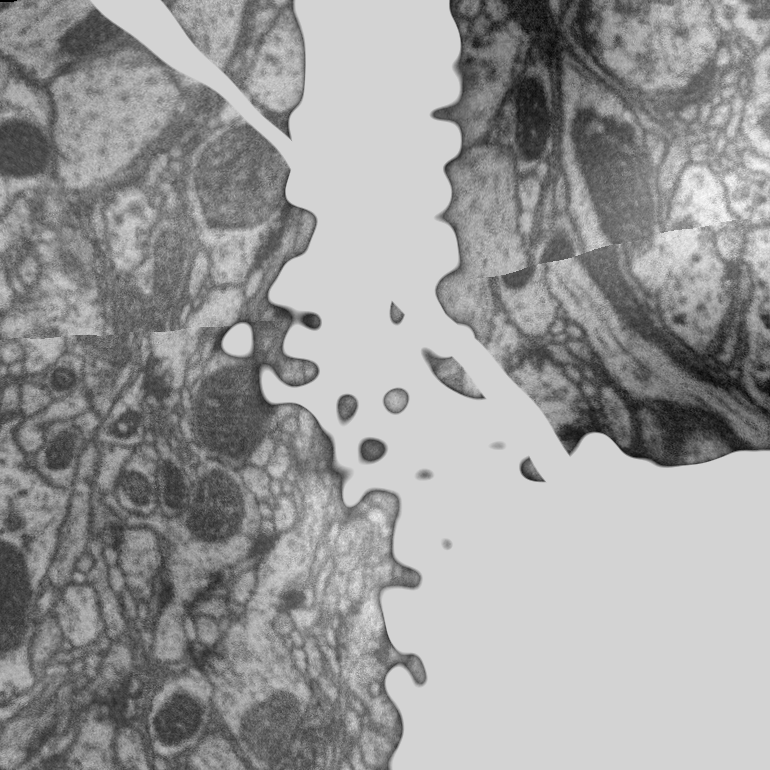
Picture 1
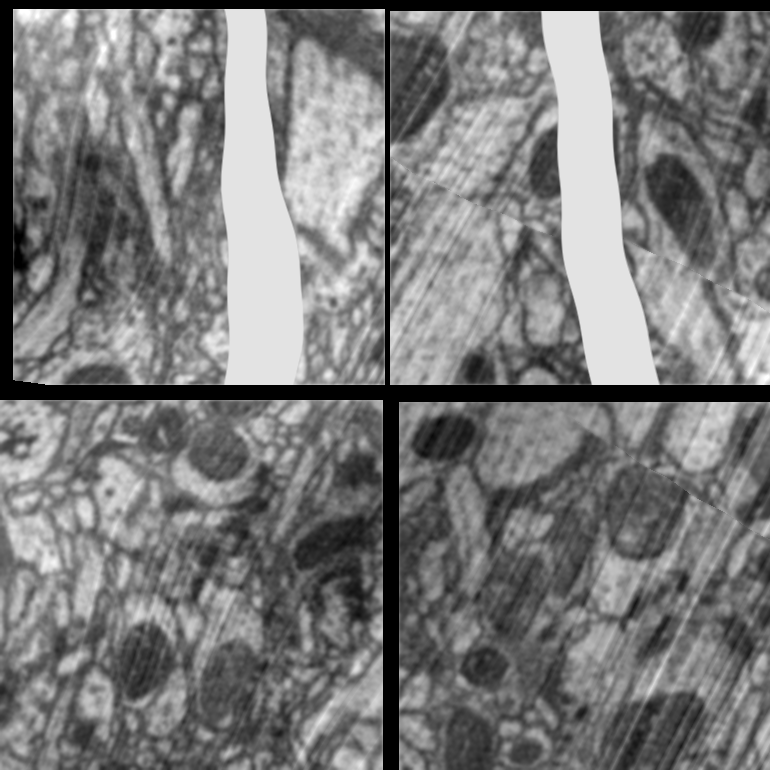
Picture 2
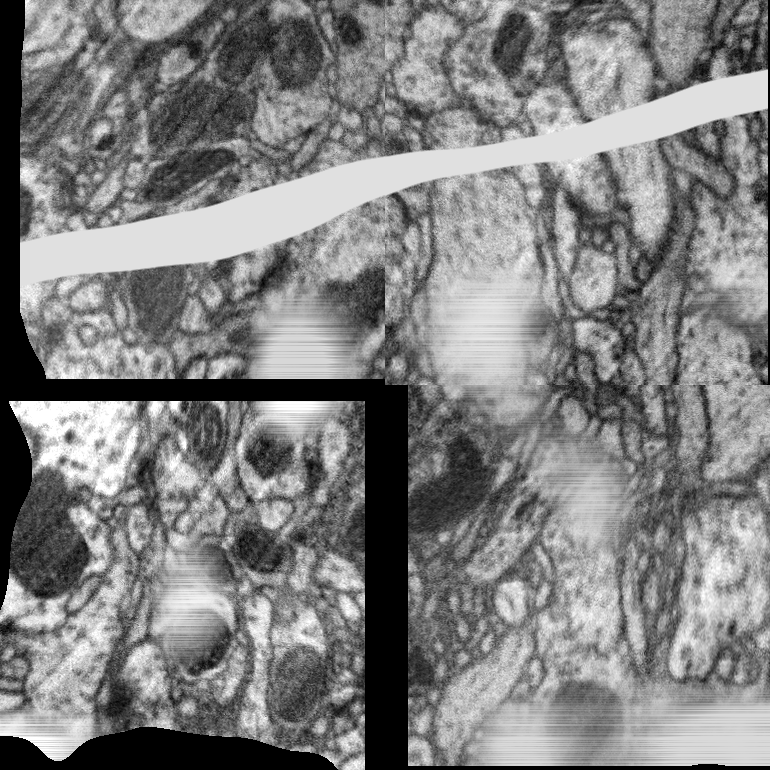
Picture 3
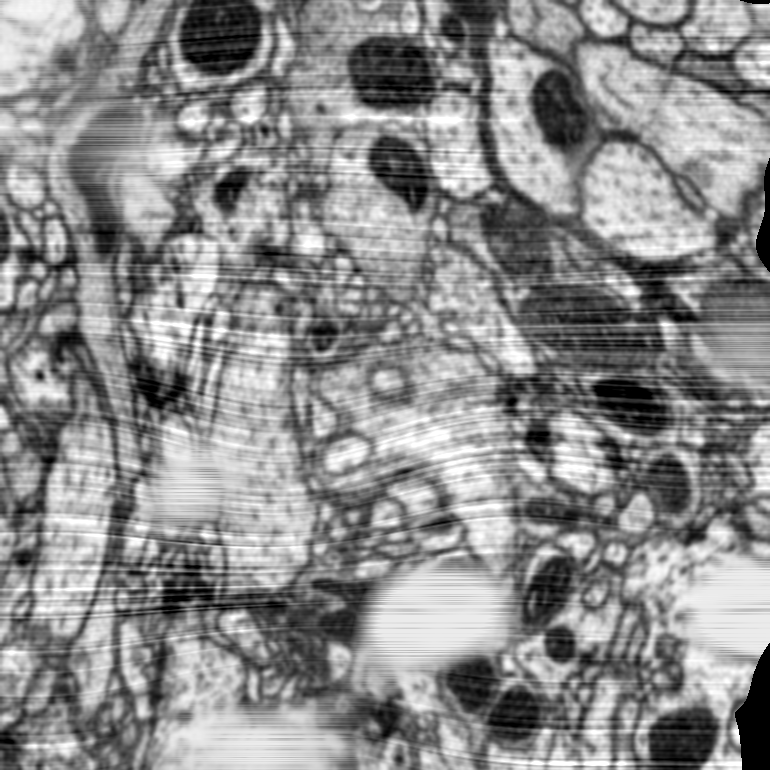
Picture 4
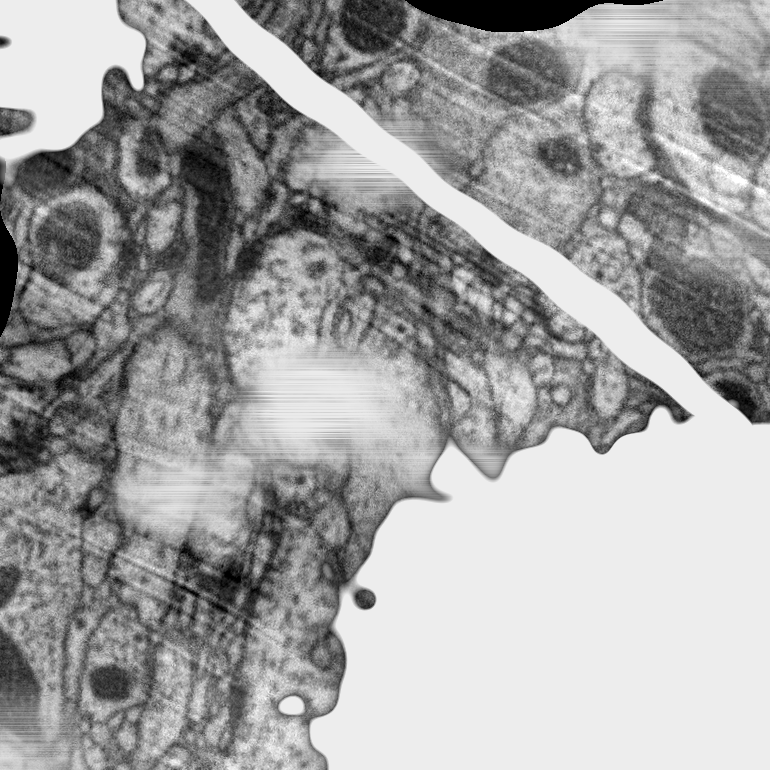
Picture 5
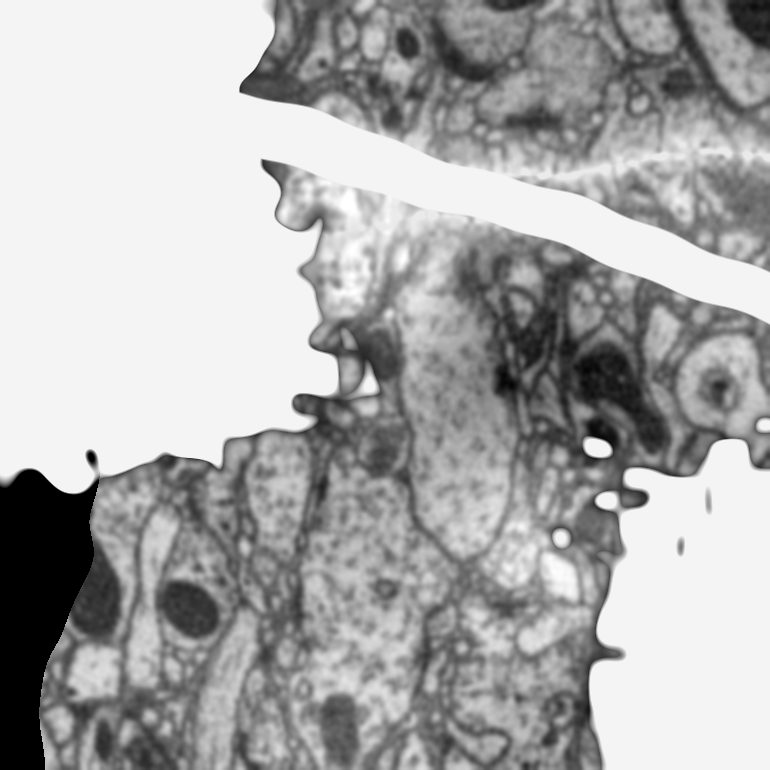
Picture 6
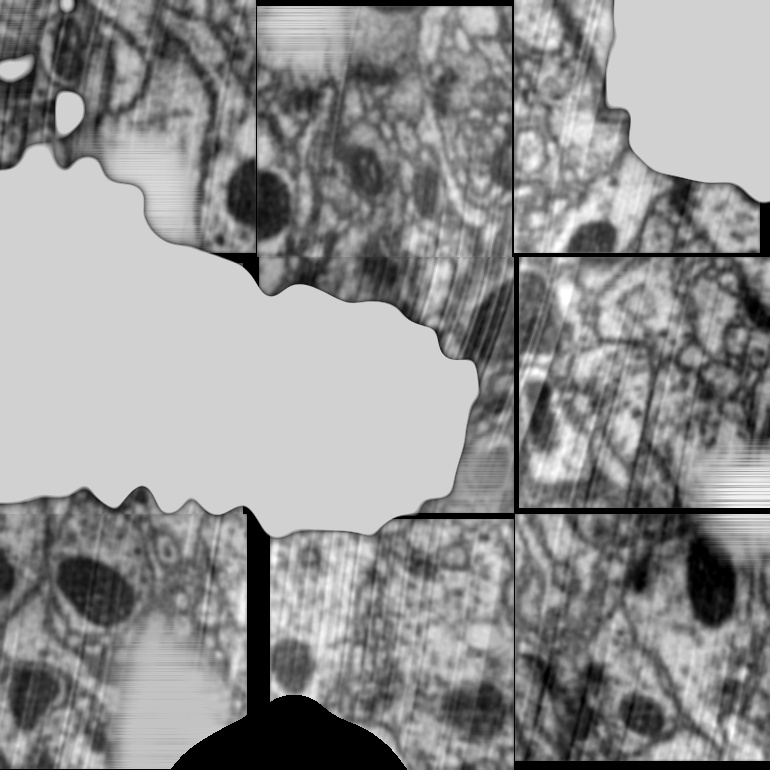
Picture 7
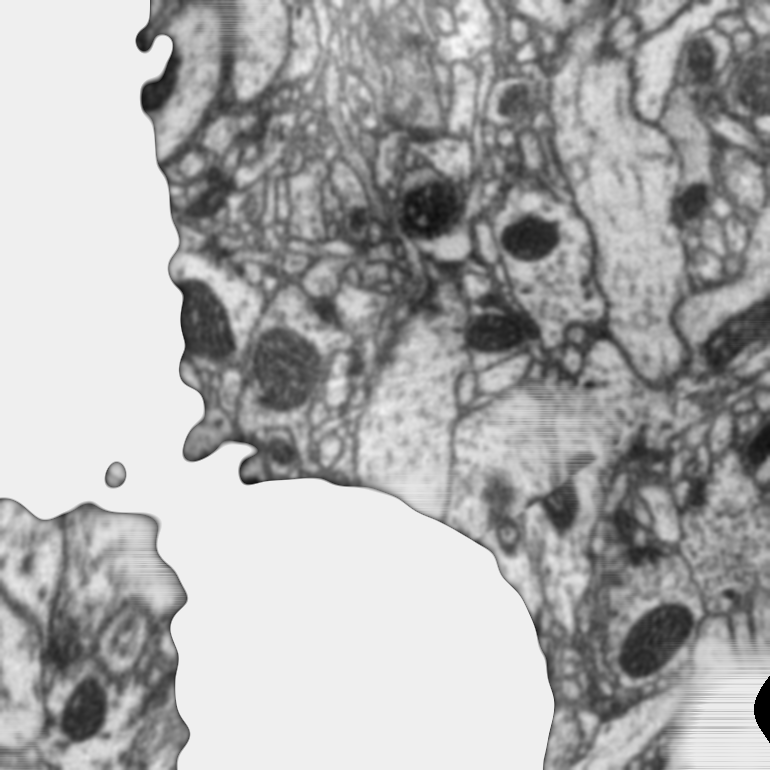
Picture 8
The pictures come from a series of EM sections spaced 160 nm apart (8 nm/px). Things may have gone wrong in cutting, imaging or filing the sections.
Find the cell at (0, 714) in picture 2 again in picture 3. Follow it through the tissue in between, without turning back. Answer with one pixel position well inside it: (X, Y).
(68, 664)

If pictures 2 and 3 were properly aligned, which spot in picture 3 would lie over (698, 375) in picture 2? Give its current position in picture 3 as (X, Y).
(680, 319)

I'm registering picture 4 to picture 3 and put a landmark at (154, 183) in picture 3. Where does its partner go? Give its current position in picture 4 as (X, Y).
(669, 424)

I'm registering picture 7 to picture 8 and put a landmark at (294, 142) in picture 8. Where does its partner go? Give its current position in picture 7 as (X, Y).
(495, 101)

